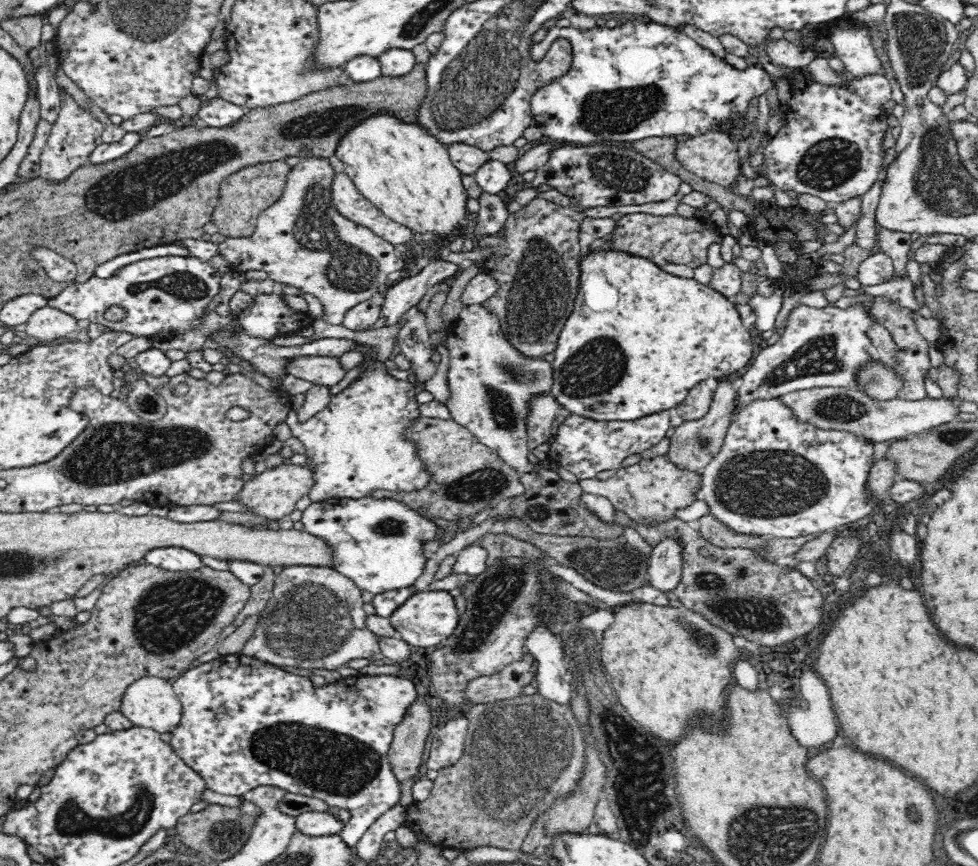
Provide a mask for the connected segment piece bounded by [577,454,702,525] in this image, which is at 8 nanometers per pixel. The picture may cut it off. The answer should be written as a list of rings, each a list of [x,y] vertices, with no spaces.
[[[666,454],[653,459],[641,459],[628,467],[620,467],[616,474],[606,480],[594,477],[580,479],[577,483],[583,492],[606,497],[616,511],[621,511],[642,525],[652,525],[674,518],[674,512],[678,508],[686,508],[702,498],[700,472],[688,472],[678,468],[667,459]]]

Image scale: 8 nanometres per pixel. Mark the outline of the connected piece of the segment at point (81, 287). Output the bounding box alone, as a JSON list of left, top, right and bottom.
[47,256,222,341]

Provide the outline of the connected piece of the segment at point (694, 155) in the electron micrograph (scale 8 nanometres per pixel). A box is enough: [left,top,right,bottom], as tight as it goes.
[675,131,740,187]

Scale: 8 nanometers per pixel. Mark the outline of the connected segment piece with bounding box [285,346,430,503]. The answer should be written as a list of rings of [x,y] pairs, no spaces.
[[[356,348],[356,352],[363,352],[365,357],[358,366],[360,374],[343,391],[332,395],[330,404],[307,421],[298,422],[297,412],[290,408],[286,417],[286,424],[295,436],[305,446],[305,456],[314,464],[316,481],[309,490],[310,502],[323,501],[331,498],[361,499],[376,490],[390,492],[412,492],[422,490],[430,482],[430,471],[424,467],[416,450],[416,443],[406,439],[404,430],[420,417],[420,404],[416,401],[416,390],[408,380],[399,380],[390,375],[384,363],[372,354],[374,348]]]

